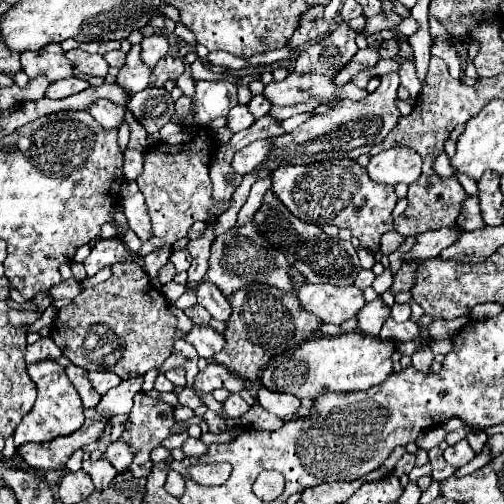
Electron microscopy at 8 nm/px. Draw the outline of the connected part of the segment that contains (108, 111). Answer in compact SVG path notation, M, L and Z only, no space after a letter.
M99 98L89 106L89 112L95 116L95 120L99 120L103 128L119 128L125 110L123 106L113 104L111 100Z

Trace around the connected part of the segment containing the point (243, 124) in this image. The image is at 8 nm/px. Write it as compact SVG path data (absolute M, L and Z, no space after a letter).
M237 104L227 116L227 128L231 128L233 132L241 132L249 128L253 122L255 122L255 116L249 112L245 104Z

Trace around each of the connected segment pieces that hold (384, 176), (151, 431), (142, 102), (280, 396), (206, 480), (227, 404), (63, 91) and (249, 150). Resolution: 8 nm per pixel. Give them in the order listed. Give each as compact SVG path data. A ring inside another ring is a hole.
M389 148L371 156L367 172L375 182L413 184L421 176L421 156L411 148Z
M143 392L135 396L135 406L129 414L129 422L125 424L123 432L123 440L129 446L135 446L135 462L131 464L133 474L149 474L153 466L149 454L153 448L161 446L161 442L171 434L173 426L173 406Z
M147 86L133 94L127 108L149 134L159 132L173 118L173 100L165 88Z
M259 386L259 392L257 392L257 400L259 404L267 410L267 412L273 412L277 414L279 418L285 418L287 414L293 414L301 402L299 398L291 396L291 394L283 394L283 392L273 392L265 386Z
M227 462L221 464L193 464L189 468L189 476L201 486L221 486L231 476L231 466Z
M229 394L229 398L223 402L223 412L229 418L241 418L249 410L249 404L239 394Z
M65 78L65 80L57 80L57 82L51 82L49 88L47 88L47 98L67 98L67 96L73 96L81 90L89 88L89 82L87 80L81 80L81 78Z
M255 140L255 142L247 144L245 148L237 150L235 158L233 158L235 172L237 174L249 174L255 166L259 166L267 158L271 148L273 148L271 140Z

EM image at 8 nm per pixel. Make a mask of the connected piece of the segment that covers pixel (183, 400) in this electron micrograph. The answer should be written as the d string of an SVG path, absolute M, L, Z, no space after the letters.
M183 388L183 390L179 390L179 392L175 392L175 396L177 396L177 400L179 400L179 404L181 406L189 406L189 408L197 408L197 406L201 406L203 402L201 402L201 398L191 390L191 388Z

